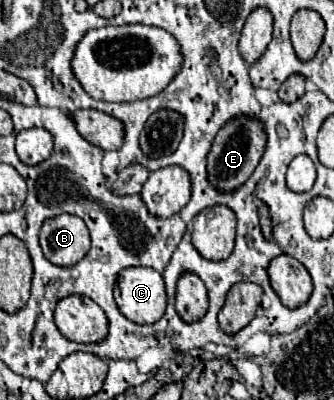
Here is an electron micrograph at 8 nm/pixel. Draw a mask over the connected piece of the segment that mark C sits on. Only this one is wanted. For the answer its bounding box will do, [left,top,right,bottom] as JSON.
[114,266,166,324]

